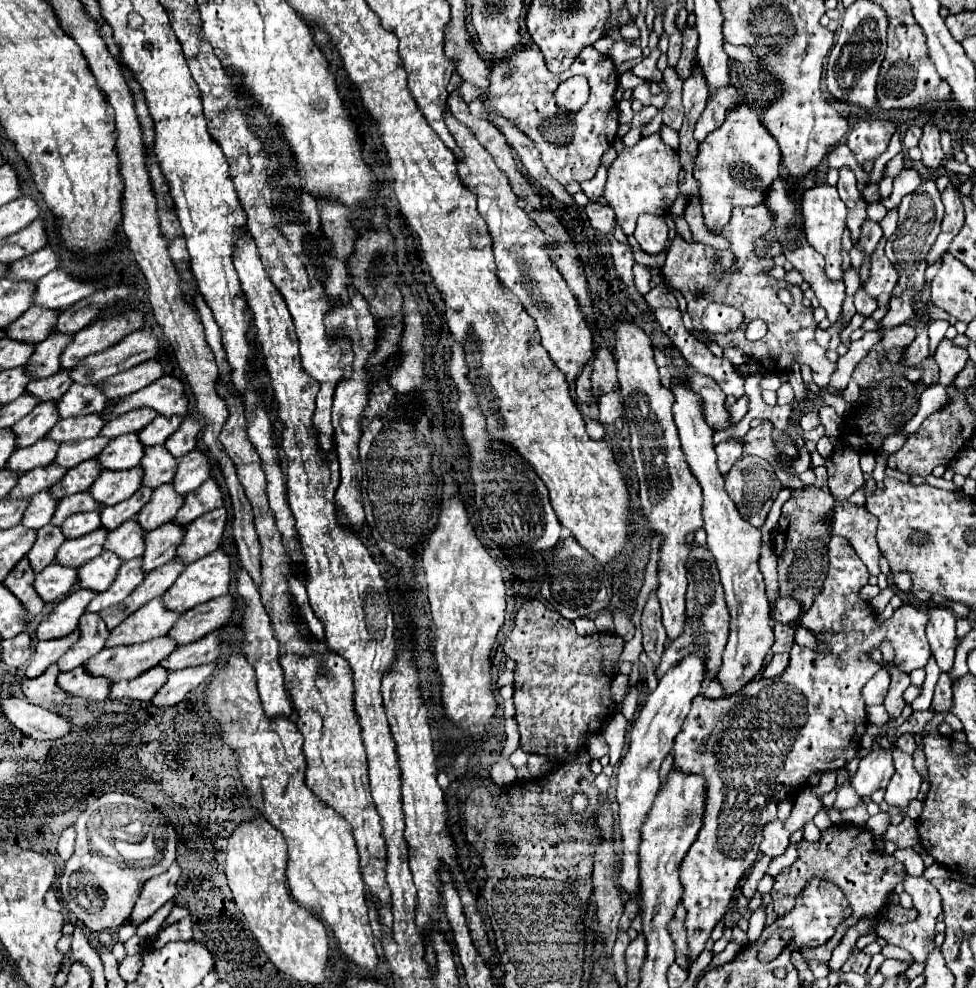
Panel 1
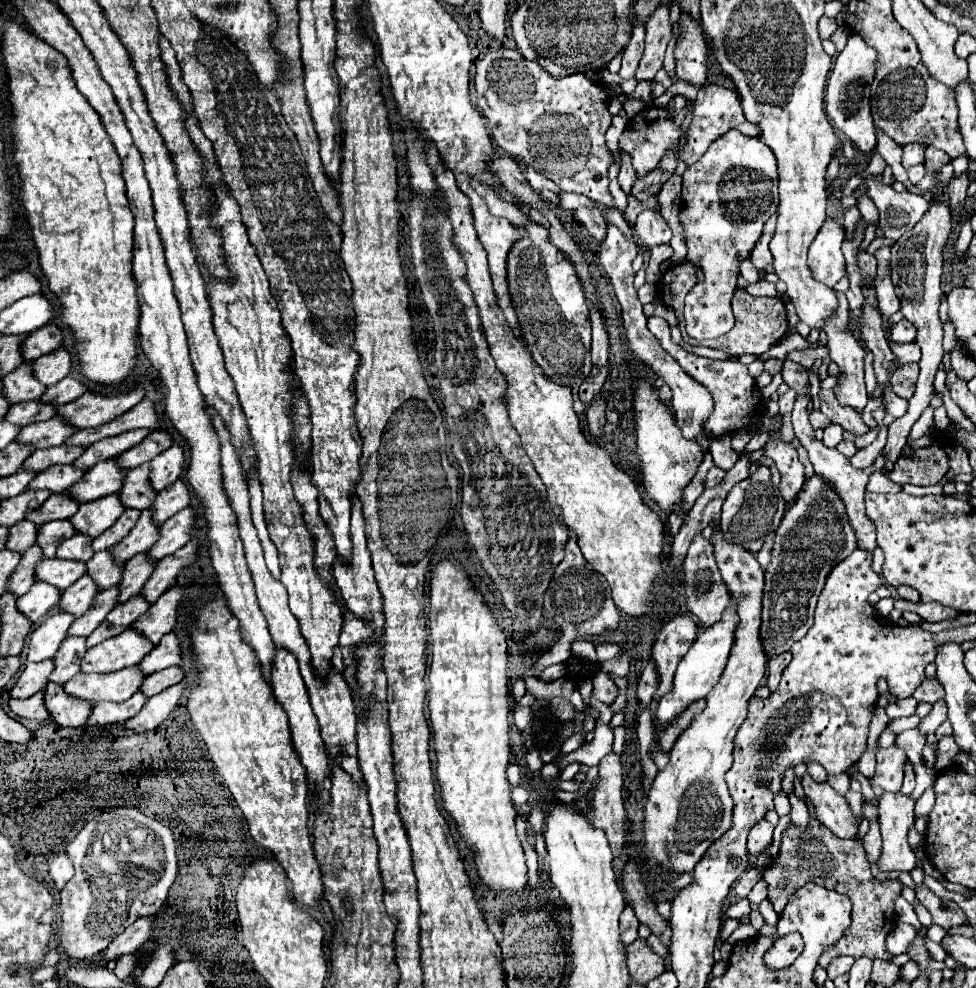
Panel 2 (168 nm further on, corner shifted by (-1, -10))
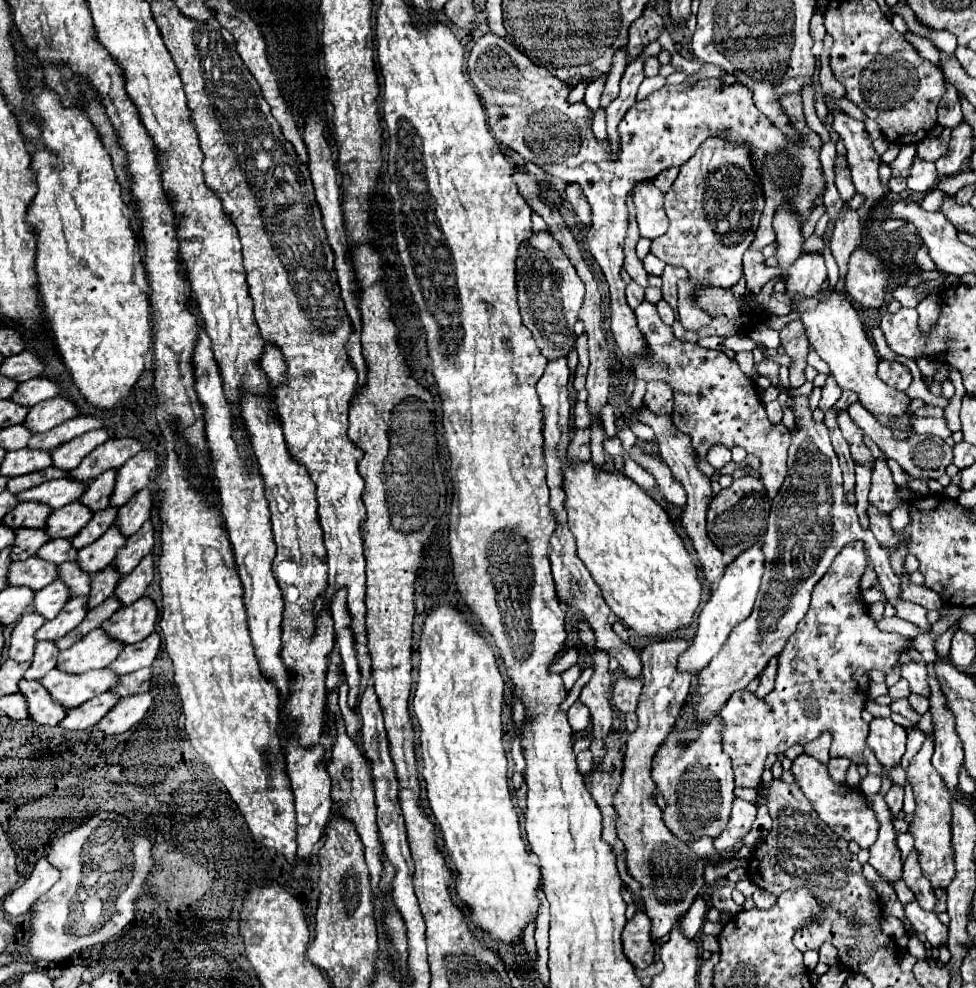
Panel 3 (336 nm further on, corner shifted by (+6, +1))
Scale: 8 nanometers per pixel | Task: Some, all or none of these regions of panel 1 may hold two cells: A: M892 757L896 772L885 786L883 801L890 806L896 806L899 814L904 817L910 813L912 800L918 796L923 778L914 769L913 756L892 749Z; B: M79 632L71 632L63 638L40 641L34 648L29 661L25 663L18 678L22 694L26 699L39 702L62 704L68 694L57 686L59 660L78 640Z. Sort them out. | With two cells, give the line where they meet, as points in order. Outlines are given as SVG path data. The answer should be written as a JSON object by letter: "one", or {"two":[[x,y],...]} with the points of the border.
{"A":"one","B":{"two":[[56,663],[52,663],[35,677],[21,676]]}}

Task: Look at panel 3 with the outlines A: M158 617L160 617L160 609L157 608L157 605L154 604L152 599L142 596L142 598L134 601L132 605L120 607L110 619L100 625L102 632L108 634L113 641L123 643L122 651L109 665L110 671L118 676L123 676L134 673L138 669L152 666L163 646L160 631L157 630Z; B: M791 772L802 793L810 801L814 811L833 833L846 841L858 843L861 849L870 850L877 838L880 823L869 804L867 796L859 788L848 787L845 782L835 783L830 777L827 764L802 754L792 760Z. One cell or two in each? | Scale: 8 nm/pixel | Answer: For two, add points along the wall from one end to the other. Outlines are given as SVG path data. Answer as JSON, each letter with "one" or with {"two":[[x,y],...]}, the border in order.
{"A":{"two":[[156,630],[152,631],[142,640],[123,646]]},"B":"one"}

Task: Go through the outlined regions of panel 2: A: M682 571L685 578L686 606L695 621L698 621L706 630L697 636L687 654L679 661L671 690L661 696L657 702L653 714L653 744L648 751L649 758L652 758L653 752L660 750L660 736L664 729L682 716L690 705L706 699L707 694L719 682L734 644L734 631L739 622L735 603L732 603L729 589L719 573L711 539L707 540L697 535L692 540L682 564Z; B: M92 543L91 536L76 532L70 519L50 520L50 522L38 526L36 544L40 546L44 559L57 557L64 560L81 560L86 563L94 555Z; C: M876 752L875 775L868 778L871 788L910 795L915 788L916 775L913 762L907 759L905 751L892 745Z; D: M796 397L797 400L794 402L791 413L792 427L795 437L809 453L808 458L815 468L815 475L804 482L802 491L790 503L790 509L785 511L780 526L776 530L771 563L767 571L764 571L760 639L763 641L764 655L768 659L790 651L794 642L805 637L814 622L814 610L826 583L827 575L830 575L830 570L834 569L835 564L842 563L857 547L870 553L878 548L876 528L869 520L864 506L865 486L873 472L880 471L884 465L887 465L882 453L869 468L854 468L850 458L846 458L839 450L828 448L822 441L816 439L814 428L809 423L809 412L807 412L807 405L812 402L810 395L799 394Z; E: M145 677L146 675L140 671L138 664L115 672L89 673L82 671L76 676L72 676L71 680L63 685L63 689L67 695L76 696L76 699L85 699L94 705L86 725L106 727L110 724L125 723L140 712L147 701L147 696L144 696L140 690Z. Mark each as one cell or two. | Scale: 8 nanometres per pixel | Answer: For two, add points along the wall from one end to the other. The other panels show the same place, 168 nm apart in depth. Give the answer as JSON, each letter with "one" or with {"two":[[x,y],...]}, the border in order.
{"A":{"two":[[731,603],[726,606],[721,617],[706,629]]},"B":{"two":[[76,533],[67,537],[56,548],[56,556]]},"C":{"two":[[907,759],[903,766],[903,779],[900,790]]},"D":{"two":[[815,475],[828,483],[842,502],[858,546]]},"E":{"two":[[139,689],[121,702],[106,700],[97,702],[94,705]]}}

